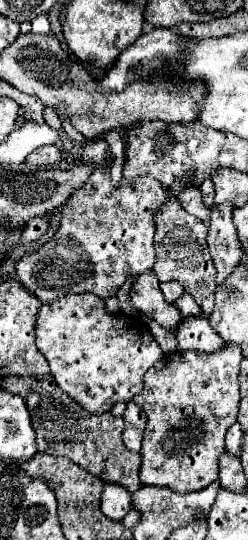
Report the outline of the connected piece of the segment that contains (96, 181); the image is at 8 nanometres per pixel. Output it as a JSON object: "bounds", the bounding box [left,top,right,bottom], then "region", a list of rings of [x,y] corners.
{"bounds":[16,139,166,303],"region":[[[104,139],[94,143],[88,141],[88,145],[80,153],[80,159],[82,163],[100,165],[100,169],[96,169],[90,175],[90,179],[82,187],[78,187],[76,193],[70,197],[70,201],[62,209],[62,221],[52,239],[40,245],[34,253],[24,255],[20,261],[16,261],[16,275],[20,283],[24,285],[24,289],[28,289],[28,293],[36,295],[44,303],[60,299],[68,293],[94,293],[100,299],[106,299],[116,295],[118,289],[126,283],[126,279],[152,269],[152,237],[154,237],[152,213],[164,203],[166,191],[162,189],[160,181],[152,177],[136,179],[134,185],[122,181],[118,189],[112,187],[110,171],[102,167],[106,153],[108,145],[104,143]]]}

